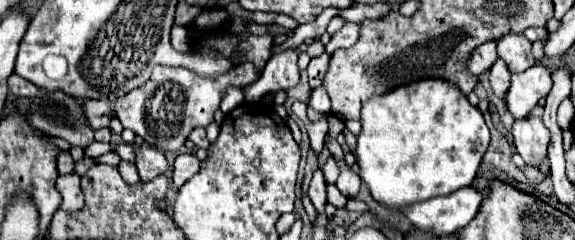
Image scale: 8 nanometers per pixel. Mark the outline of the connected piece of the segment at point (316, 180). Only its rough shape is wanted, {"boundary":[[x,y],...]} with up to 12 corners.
{"boundary":[[318,168],[312,176],[308,196],[324,216],[326,180]]}

